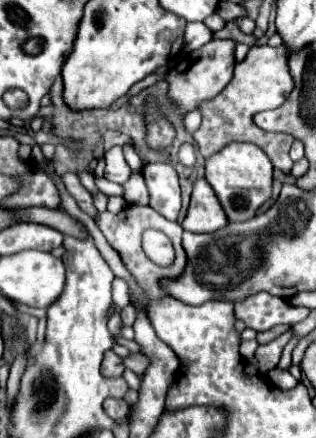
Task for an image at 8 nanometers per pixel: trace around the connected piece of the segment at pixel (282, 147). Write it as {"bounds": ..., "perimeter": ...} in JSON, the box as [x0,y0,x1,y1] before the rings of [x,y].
{"bounds":[194,43,295,171],"perimeter":[[[266,43],[260,47],[252,47],[248,51],[246,59],[242,63],[236,63],[234,77],[224,87],[224,91],[220,95],[216,95],[214,99],[200,103],[202,125],[194,133],[194,139],[198,143],[202,157],[204,159],[212,157],[216,151],[220,151],[224,145],[228,145],[232,141],[246,141],[246,143],[258,145],[268,155],[268,159],[274,163],[274,167],[278,167],[282,171],[290,171],[292,159],[288,155],[288,151],[295,140],[294,137],[289,134],[262,131],[256,127],[252,117],[260,111],[280,107],[288,99],[292,89],[294,89],[294,79],[290,75],[288,53],[286,53],[284,45],[272,47]]]}

